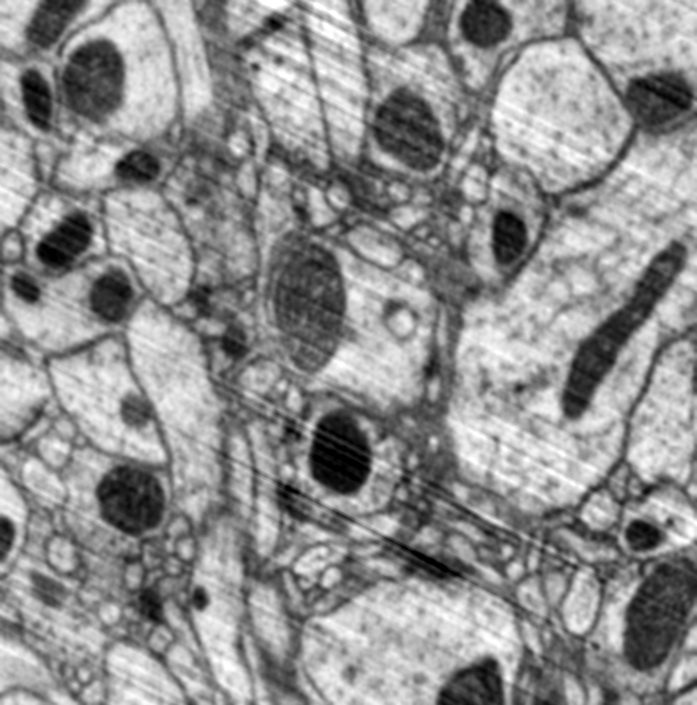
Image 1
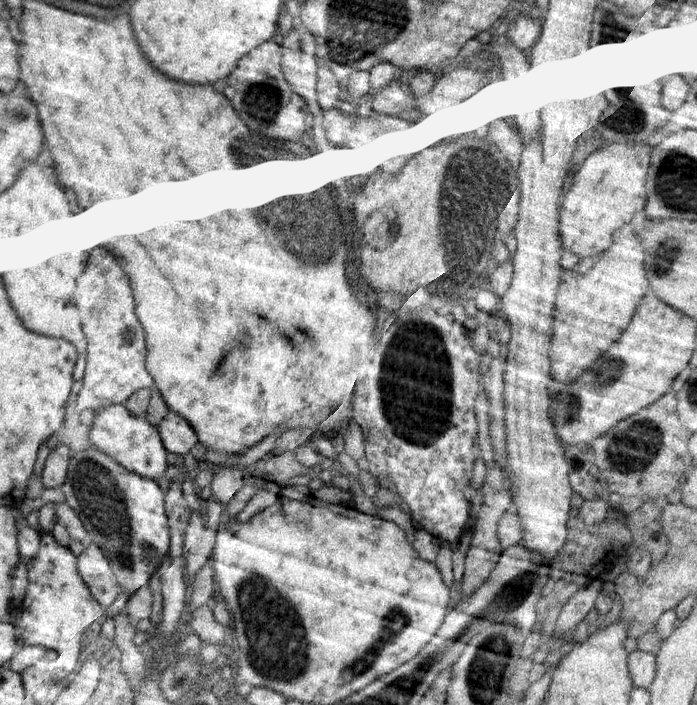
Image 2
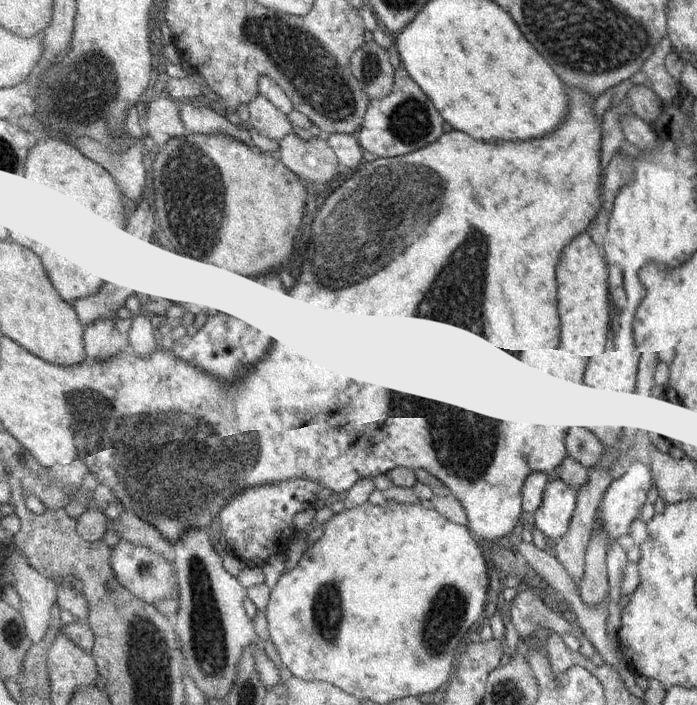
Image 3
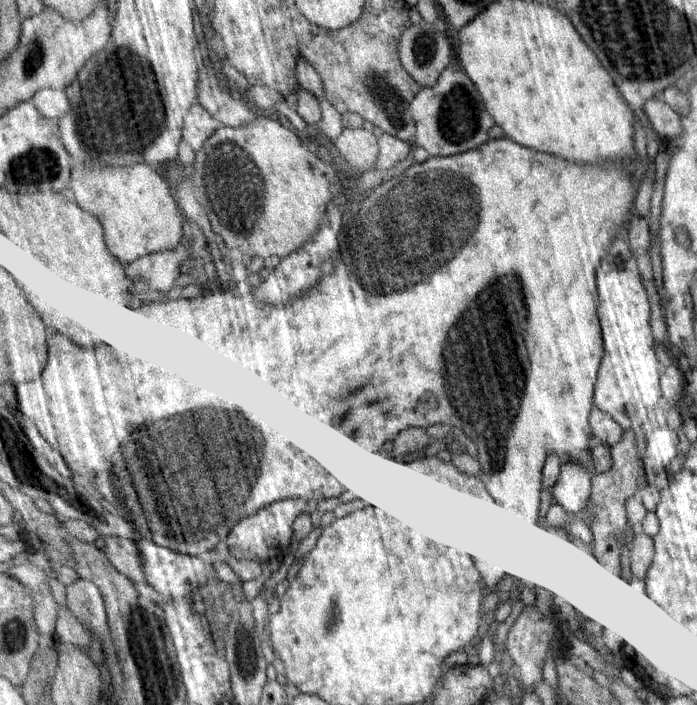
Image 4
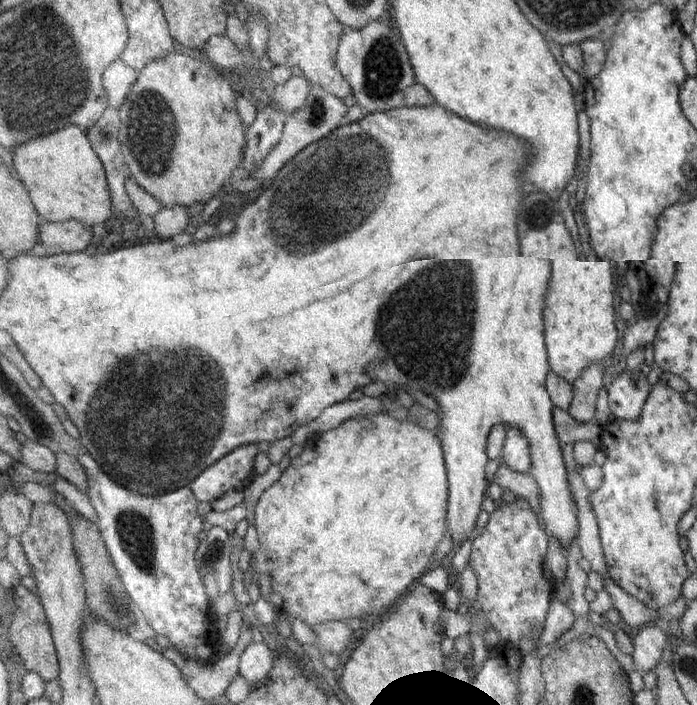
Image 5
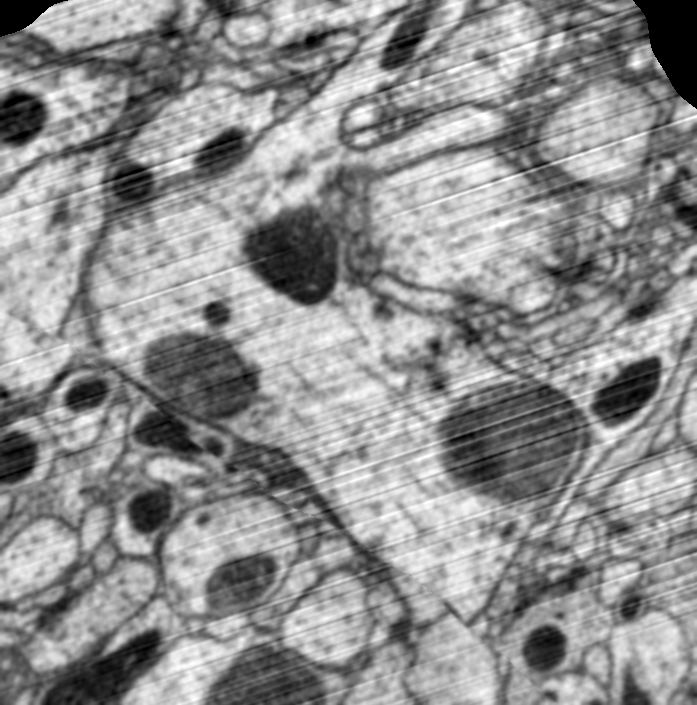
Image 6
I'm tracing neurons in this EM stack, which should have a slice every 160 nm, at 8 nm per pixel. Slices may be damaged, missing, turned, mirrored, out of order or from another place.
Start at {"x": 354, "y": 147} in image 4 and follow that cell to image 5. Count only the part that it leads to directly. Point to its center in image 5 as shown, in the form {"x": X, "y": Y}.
{"x": 290, "y": 98}

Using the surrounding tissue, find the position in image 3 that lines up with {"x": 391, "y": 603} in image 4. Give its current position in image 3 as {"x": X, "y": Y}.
{"x": 395, "y": 588}

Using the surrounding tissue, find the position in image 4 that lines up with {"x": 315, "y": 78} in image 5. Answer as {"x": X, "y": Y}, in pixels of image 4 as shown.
{"x": 386, "y": 122}

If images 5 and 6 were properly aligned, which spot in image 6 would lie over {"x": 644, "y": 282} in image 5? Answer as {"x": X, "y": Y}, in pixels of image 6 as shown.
{"x": 153, "y": 73}

